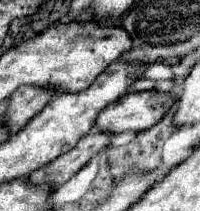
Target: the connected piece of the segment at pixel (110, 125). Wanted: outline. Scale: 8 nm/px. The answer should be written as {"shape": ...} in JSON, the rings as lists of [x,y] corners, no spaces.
{"shape":[[[159,91],[127,93],[119,101],[105,107],[97,117],[97,127],[109,133],[123,131],[145,131],[159,123],[163,115],[171,109],[175,97]]]}

